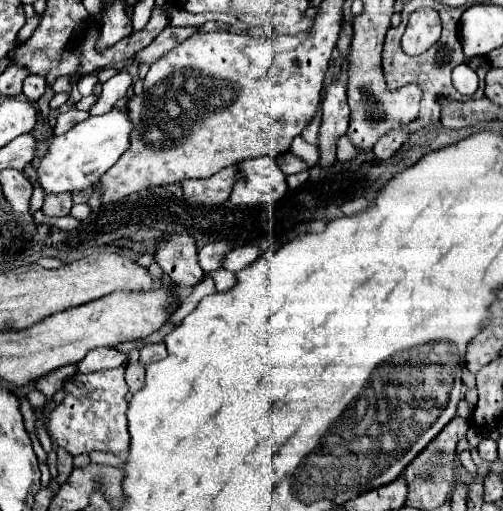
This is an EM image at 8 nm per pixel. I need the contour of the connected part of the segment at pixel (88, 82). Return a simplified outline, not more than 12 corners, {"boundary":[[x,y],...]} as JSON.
{"boundary":[[83,75],[79,79],[79,93],[91,95],[97,75]]}

